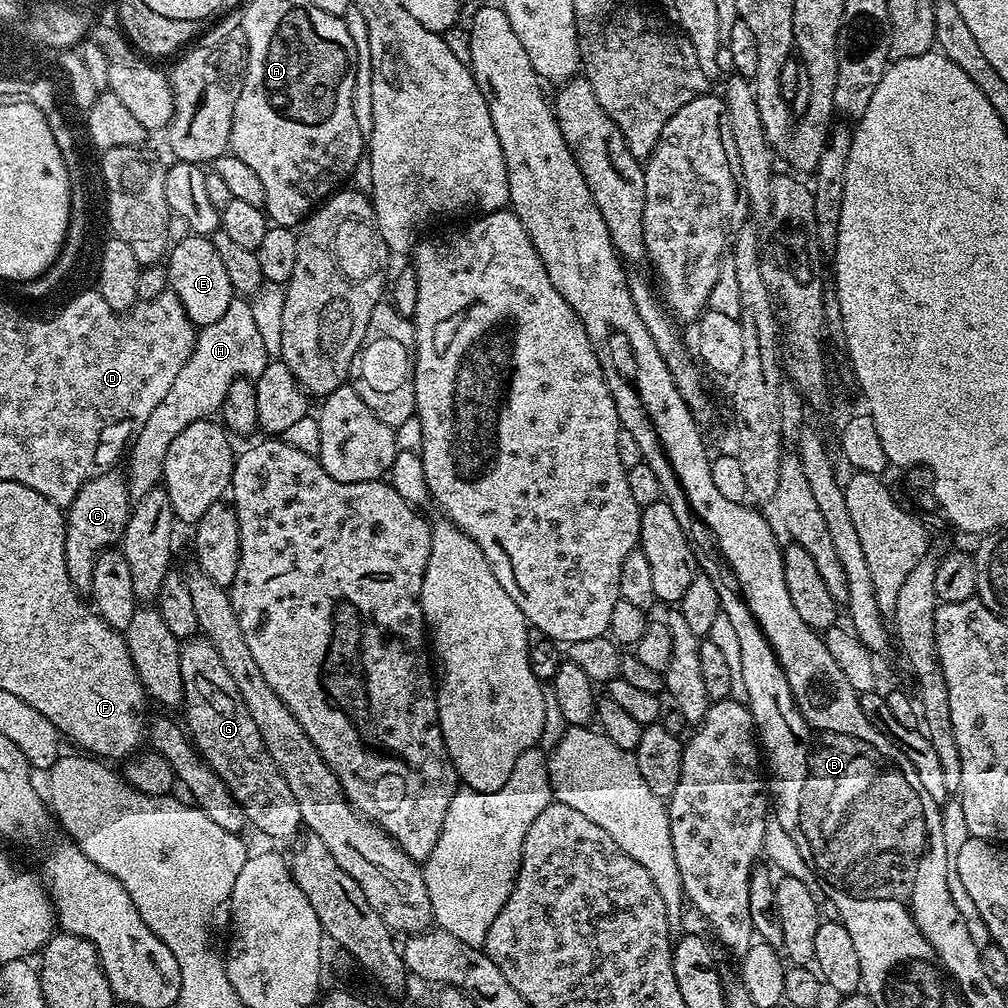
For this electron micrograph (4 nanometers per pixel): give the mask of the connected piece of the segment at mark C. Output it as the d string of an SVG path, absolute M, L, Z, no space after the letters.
M123 471L99 472L89 476L66 508L64 522L66 574L70 574L70 582L81 594L88 594L92 591L94 562L101 553L109 551L123 541L130 511L130 497L125 473Z

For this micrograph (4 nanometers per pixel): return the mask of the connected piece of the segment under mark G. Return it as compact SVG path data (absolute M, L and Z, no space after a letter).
M192 638L181 645L179 665L183 682L182 709L184 708L186 720L184 726L196 746L196 751L215 770L218 778L226 782L230 794L234 794L234 798L242 806L253 829L256 827L258 831L265 832L272 840L295 841L302 832L302 810L298 810L298 801L294 799L290 786L286 786L286 778L282 778L278 766L274 766L274 758L270 758L270 750L266 750L266 742L262 742L262 734L258 734L258 726L246 710L229 670L222 663L222 658L207 640Z

